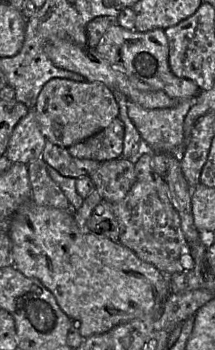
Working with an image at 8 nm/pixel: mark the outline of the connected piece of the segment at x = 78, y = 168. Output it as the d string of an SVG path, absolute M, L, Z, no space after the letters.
M48 140L42 152L42 159L61 175L76 179L81 176L89 176L101 164L97 160L75 158L69 154L66 148L59 147Z

